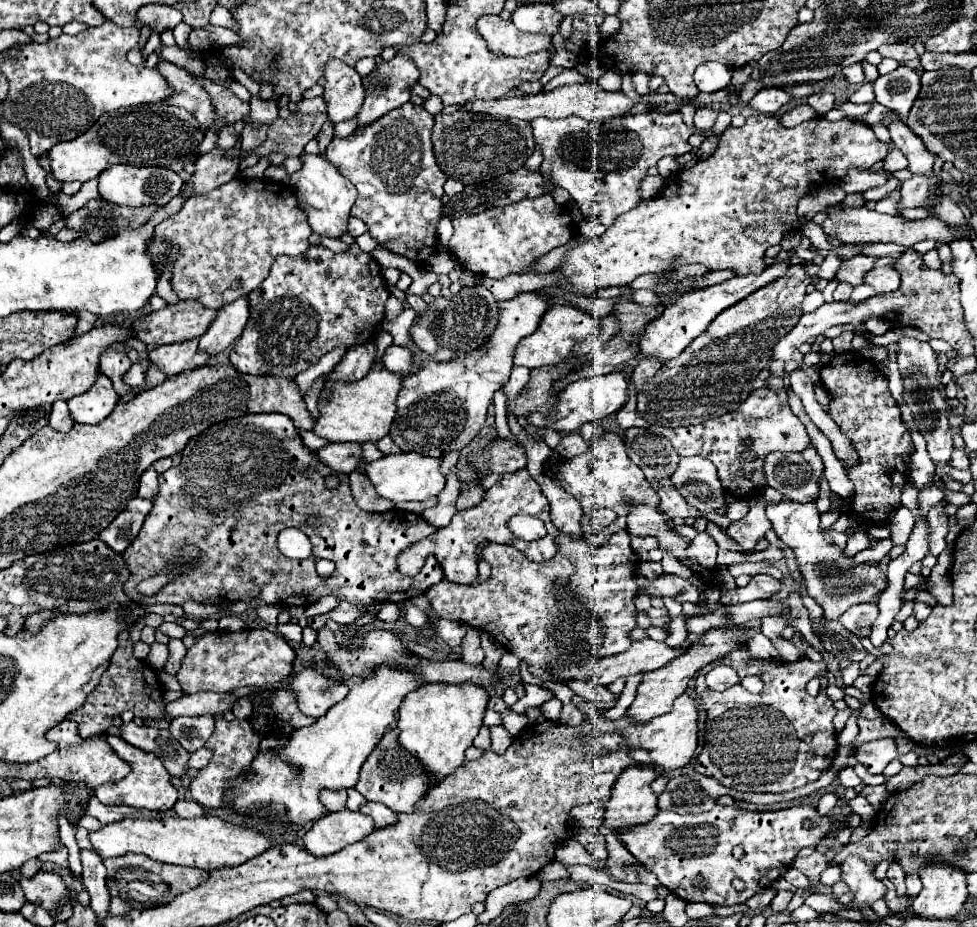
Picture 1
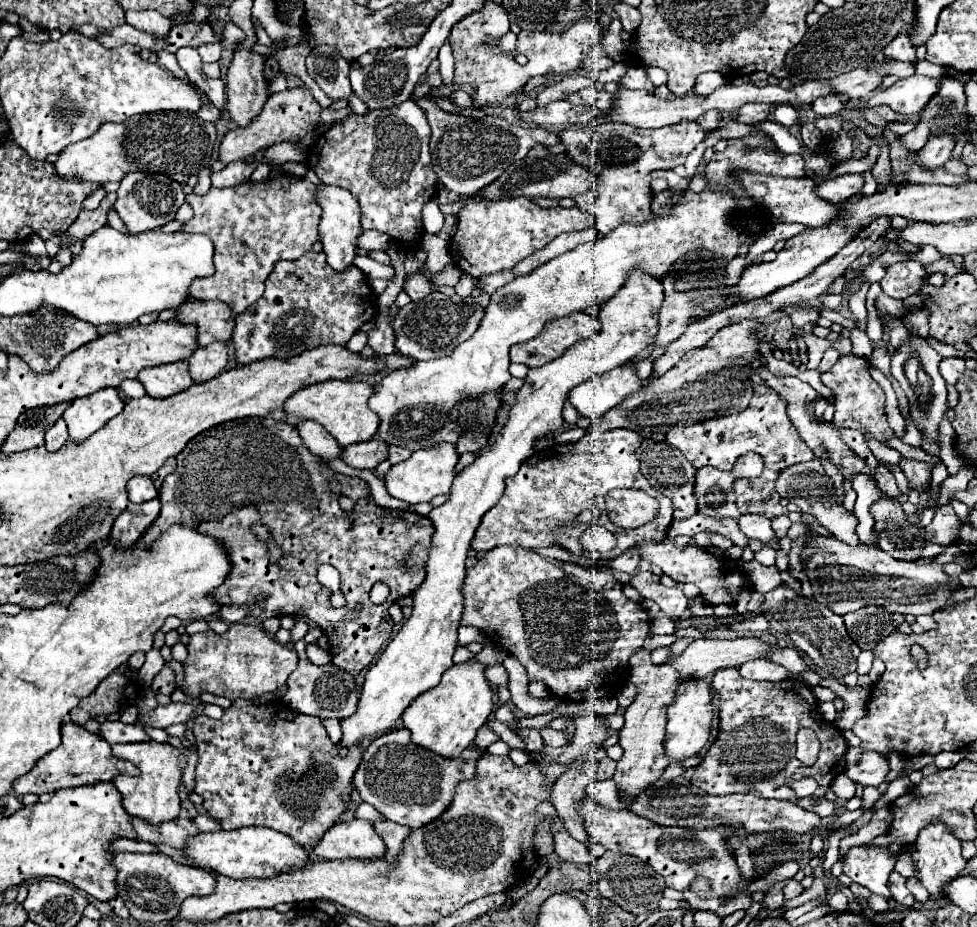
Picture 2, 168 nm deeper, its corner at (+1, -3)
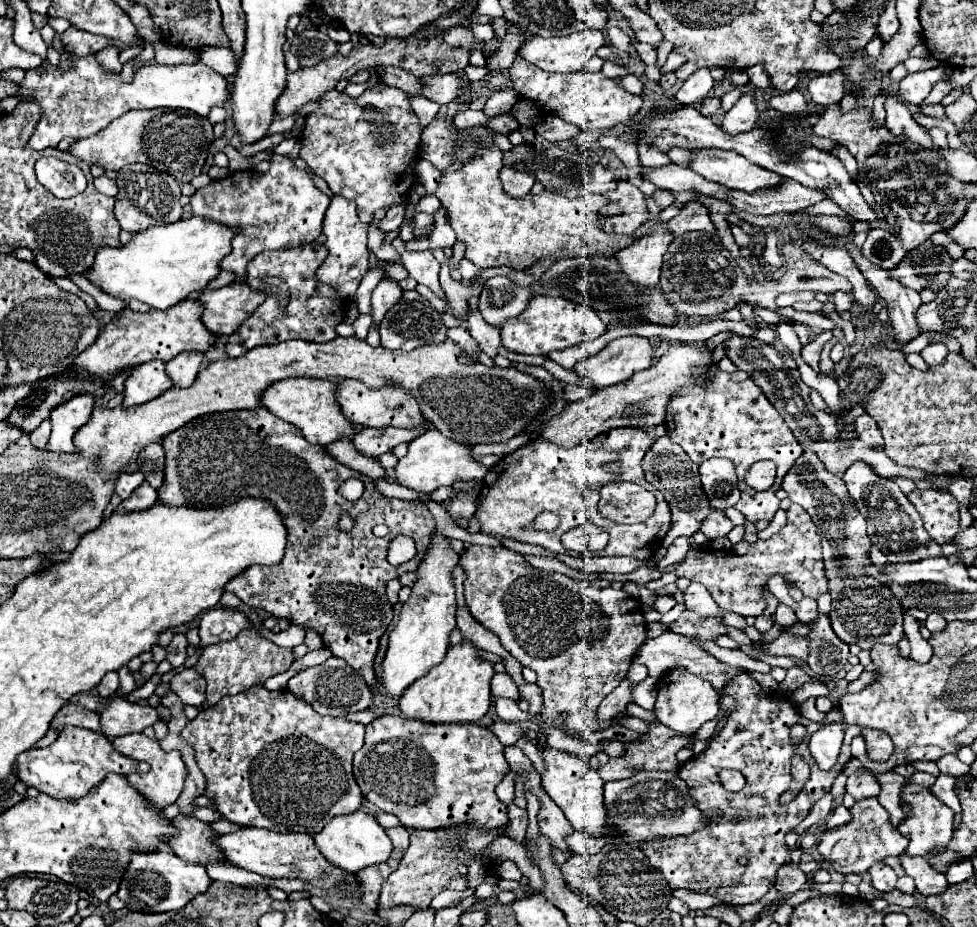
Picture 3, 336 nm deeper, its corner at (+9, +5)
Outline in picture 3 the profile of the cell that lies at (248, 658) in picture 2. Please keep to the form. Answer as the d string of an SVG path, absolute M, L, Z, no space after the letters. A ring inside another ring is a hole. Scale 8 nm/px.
M250 628L250 630L240 632L234 640L204 648L204 652L202 652L202 656L194 668L198 672L202 672L202 676L206 678L205 702L209 706L214 706L224 696L240 694L252 686L256 686L256 684L266 682L268 678L272 678L276 674L286 672L294 660L296 658L294 658L292 648L280 648L274 642L262 638L254 628Z

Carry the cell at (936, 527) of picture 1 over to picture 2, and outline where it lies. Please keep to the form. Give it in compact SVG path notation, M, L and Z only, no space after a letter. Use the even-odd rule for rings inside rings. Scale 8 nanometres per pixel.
M950 504L938 506L932 522L924 528L926 530L926 542L934 542L940 546L952 544L958 538L958 528L960 528L960 518L952 510Z

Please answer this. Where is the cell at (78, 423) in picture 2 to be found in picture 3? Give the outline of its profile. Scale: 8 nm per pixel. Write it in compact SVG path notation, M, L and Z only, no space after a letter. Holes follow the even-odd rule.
M90 394L74 396L66 404L54 408L54 412L50 414L52 436L46 448L54 452L76 454L78 448L74 446L74 434L90 420L92 408L94 408L94 398Z

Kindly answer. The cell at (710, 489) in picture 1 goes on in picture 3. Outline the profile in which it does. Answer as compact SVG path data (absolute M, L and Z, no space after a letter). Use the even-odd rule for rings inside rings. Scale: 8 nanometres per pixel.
M710 458L700 464L700 478L712 508L730 508L740 500L734 464L724 458Z

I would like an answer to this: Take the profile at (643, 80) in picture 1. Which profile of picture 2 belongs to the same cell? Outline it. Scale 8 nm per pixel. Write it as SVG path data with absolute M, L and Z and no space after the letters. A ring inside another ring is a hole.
M648 66L648 68L644 68L646 70L646 74L648 74L648 78L650 78L650 82L654 84L654 86L660 86L660 84L666 84L666 72L662 70L662 68L654 68L654 66Z

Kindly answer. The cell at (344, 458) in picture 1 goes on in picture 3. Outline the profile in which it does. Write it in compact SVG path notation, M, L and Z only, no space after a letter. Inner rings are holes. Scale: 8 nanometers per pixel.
M424 420L422 428L412 428L412 430L404 430L404 428L362 428L354 436L352 442L358 448L358 452L362 452L364 456L378 458L384 452L390 452L400 442L412 442L418 434L424 434L428 428L432 428L432 424L428 420Z

